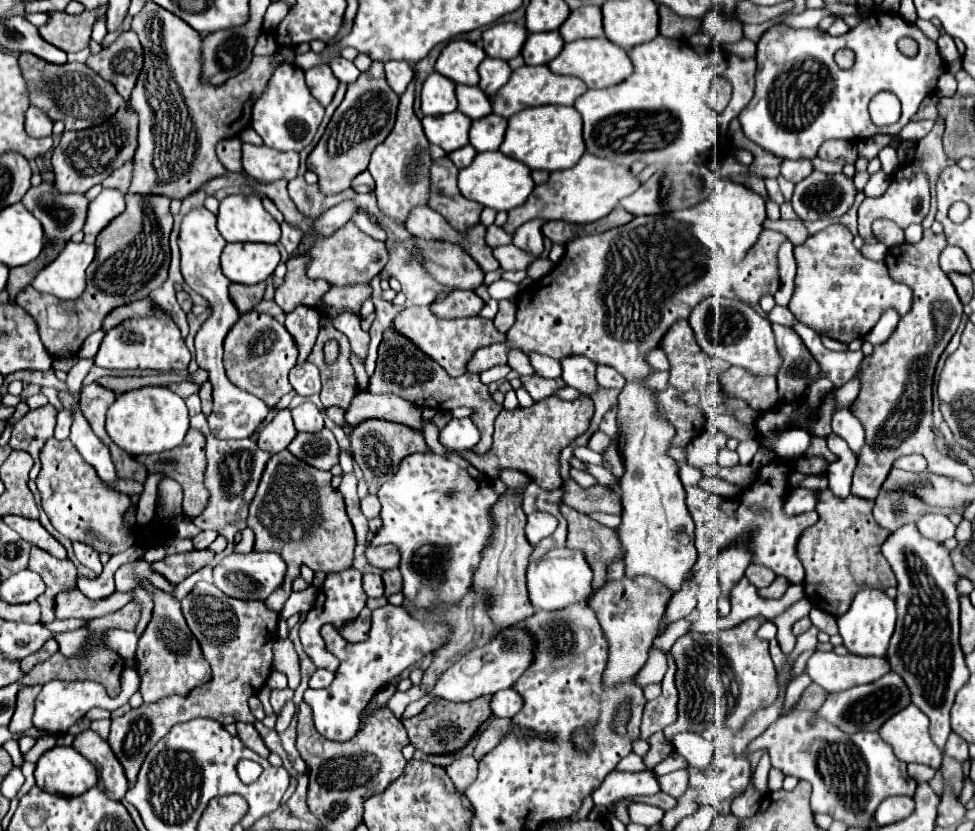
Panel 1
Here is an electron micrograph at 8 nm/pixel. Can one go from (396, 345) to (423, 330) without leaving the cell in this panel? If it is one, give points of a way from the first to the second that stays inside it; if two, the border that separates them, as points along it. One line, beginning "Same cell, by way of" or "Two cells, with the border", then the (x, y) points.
Two cells, with the border (392, 326), (398, 332), (402, 332), (406, 338), (413, 341), (423, 353), (426, 353), (439, 363), (451, 377), (460, 377), (467, 372)

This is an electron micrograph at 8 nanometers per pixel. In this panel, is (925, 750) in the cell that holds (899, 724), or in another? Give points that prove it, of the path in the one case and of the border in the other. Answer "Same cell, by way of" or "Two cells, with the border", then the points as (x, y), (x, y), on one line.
Same cell, by way of (916, 733)

